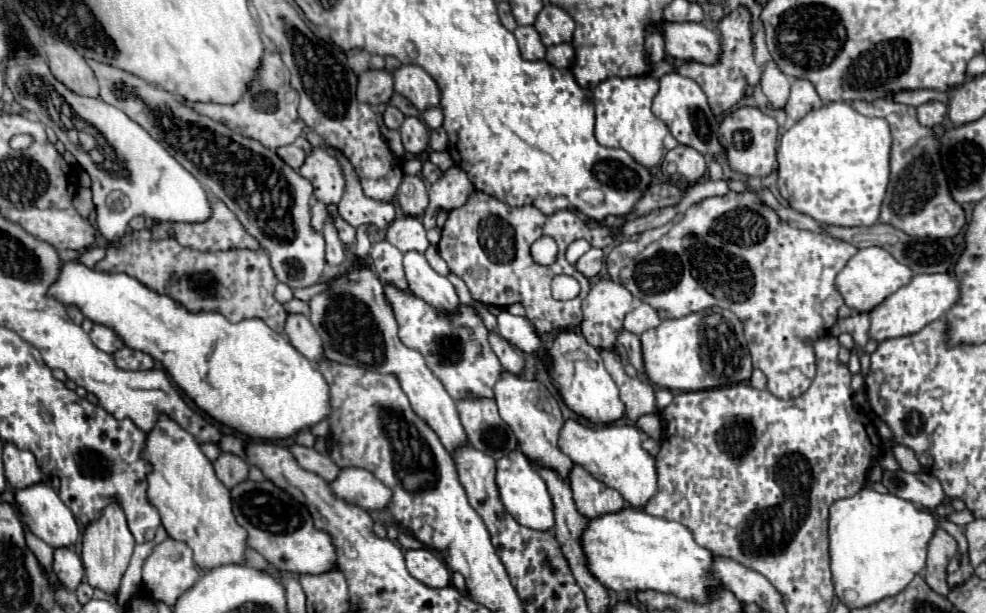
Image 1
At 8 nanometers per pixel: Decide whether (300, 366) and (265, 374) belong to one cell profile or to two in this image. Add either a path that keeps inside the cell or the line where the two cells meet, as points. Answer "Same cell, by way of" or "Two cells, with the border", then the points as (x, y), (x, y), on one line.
Same cell, by way of (292, 368), (287, 377)

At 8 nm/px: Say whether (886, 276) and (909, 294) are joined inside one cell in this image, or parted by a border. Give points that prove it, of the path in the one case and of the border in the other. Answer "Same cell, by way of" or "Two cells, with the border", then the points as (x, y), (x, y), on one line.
Two cells, with the border (868, 312), (872, 311), (876, 305), (883, 303), (884, 299), (898, 291), (900, 287), (910, 283), (913, 275)

